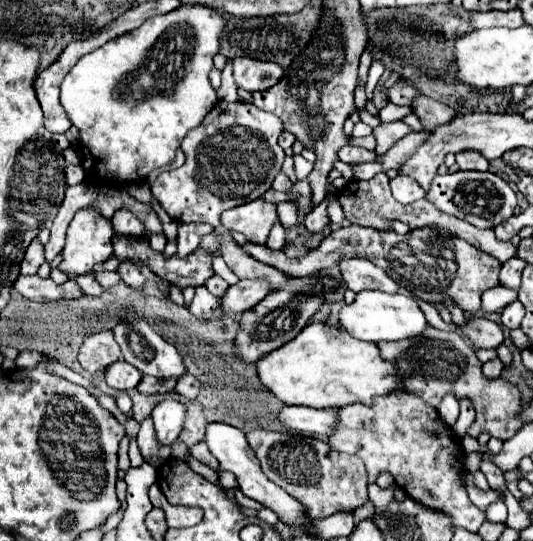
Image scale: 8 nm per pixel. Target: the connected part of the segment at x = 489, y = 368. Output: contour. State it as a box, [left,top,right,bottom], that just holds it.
[482,358,504,378]

